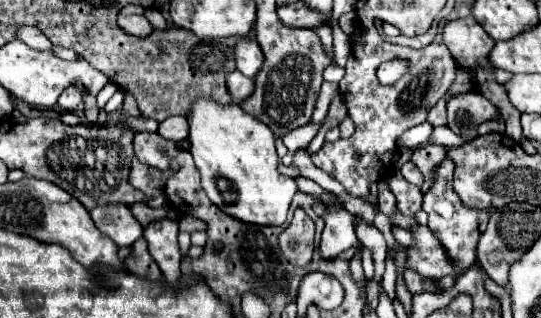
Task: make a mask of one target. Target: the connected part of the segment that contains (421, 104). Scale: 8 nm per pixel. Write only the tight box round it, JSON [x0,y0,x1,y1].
[312,18,458,200]

